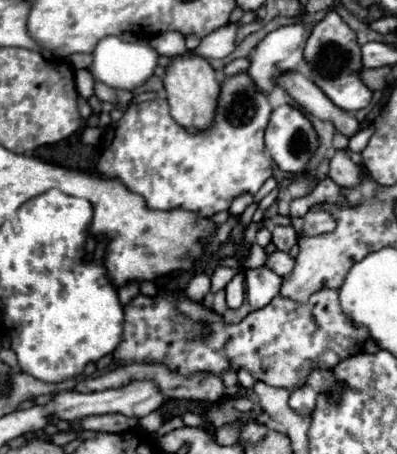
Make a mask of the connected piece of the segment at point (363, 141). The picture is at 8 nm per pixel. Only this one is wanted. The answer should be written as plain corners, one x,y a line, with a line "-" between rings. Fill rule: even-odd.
369,125
367,129
361,129
357,135
353,135
353,137
349,139
349,149
355,151
355,153
361,153
361,151
367,147
373,131
375,131
375,125

